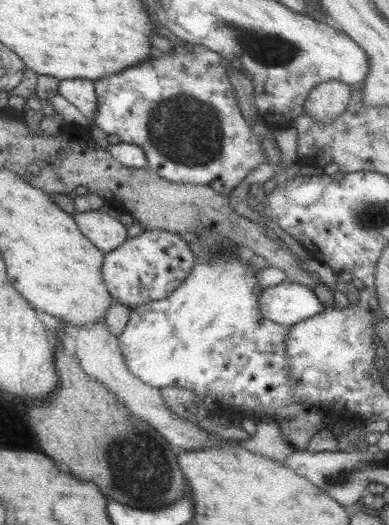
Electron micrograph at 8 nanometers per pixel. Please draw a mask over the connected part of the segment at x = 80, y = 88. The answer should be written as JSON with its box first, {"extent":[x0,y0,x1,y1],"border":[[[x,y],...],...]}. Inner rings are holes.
{"extent":[57,78,96,118],"border":[[[62,78],[59,80],[57,93],[85,117],[89,118],[96,111],[96,93],[90,80]]]}

